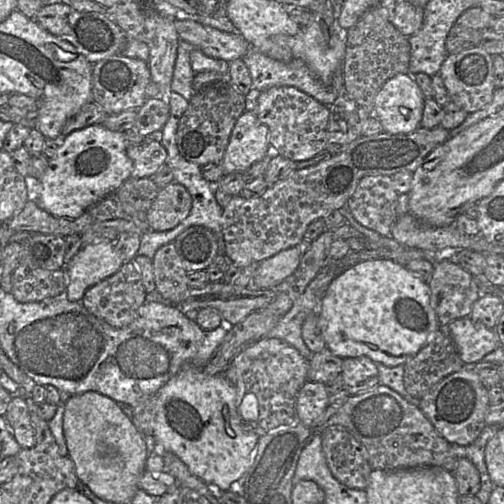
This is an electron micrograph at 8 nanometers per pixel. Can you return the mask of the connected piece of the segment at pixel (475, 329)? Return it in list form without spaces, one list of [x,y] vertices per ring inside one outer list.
[[[469,317],[458,318],[450,322],[447,325],[447,332],[464,366],[474,365],[486,354],[501,346],[494,328],[475,323]]]

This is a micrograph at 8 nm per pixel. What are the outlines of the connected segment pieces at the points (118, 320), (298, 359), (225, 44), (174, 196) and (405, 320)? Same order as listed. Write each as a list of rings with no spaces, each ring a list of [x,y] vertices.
[[[134,259],[126,261],[113,275],[90,287],[83,295],[81,302],[94,316],[104,320],[115,328],[124,328],[133,322],[137,311],[146,302],[142,276]]]
[[[263,337],[242,350],[231,362],[225,371],[225,377],[236,387],[237,406],[240,399],[247,394],[254,394],[258,401],[258,418],[256,421],[247,421],[253,429],[257,427],[270,431],[276,427],[288,427],[298,423],[296,413],[296,398],[299,390],[307,381],[309,362],[299,351],[286,341],[278,338]]]
[[[195,19],[174,20],[174,27],[181,40],[215,59],[228,62],[242,59],[250,49],[249,43],[238,32],[223,32]]]
[[[173,181],[162,189],[147,211],[151,231],[167,231],[182,222],[190,213],[192,197],[181,184]]]
[[[388,259],[362,261],[340,272],[327,287],[321,301],[321,331],[326,347],[336,356],[367,356],[388,367],[404,364],[426,343],[429,335],[440,328],[430,307],[429,286],[405,266]]]

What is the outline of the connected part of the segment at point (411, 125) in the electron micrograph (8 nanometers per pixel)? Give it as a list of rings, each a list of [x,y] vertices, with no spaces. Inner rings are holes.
[[[396,74],[376,94],[373,114],[384,132],[407,134],[421,127],[425,97],[413,76]]]

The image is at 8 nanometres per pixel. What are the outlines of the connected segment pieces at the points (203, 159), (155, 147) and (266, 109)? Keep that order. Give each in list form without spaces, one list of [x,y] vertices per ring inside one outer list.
[[[226,79],[195,91],[191,99],[188,100],[188,107],[178,123],[176,143],[181,156],[199,166],[208,163],[219,165],[228,145],[232,129],[244,111],[245,95],[240,93]]]
[[[157,140],[127,148],[127,155],[133,163],[131,178],[152,178],[158,169],[165,164],[167,153]]]
[[[280,86],[262,91],[254,110],[259,121],[269,130],[271,151],[295,162],[309,160],[325,150],[329,106],[295,87]]]

